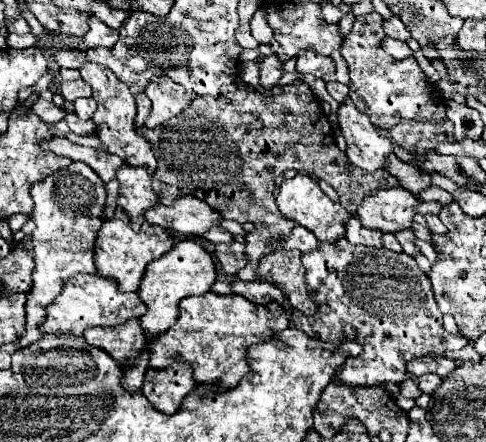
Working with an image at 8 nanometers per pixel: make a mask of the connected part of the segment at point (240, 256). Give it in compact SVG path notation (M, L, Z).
M230 242L230 244L214 244L214 256L220 262L222 270L228 276L236 276L240 268L246 266L246 254L244 244Z

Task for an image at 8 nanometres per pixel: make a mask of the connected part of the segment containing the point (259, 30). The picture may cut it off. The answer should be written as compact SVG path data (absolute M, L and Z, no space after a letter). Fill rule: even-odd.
M260 6L260 8L254 12L252 20L250 20L250 32L252 32L252 36L254 36L260 44L270 44L270 40L272 40L272 28L268 26L266 14L268 14L266 8Z

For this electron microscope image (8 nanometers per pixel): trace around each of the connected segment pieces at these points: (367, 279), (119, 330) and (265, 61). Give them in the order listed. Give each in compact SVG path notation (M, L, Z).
M344 238L330 244L318 242L318 248L312 252L302 253L304 264L304 278L308 284L308 292L312 300L318 304L318 312L314 316L304 316L300 312L292 314L292 324L306 332L310 338L318 338L322 342L340 344L344 338L354 338L362 344L362 354L348 358L342 370L338 372L338 380L350 386L376 386L386 382L400 384L406 378L406 362L436 354L442 356L446 350L460 350L468 344L468 338L462 334L450 334L442 326L442 312L434 300L434 292L430 288L430 278L420 270L416 260L408 254L396 254L386 248L368 248L368 246L354 246Z
M132 318L114 328L86 328L82 336L90 346L114 354L114 360L120 364L132 362L147 344L138 318Z
M276 54L272 56L264 56L258 64L260 68L260 84L264 90L270 90L274 84L278 84L278 80L282 78L282 62L278 60Z

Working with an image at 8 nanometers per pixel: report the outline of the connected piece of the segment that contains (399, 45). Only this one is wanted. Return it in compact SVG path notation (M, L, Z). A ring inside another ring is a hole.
M384 38L382 40L382 50L388 52L390 56L398 58L398 60L412 56L412 50L408 48L408 44L406 42L400 42L400 40L394 40L394 38Z

